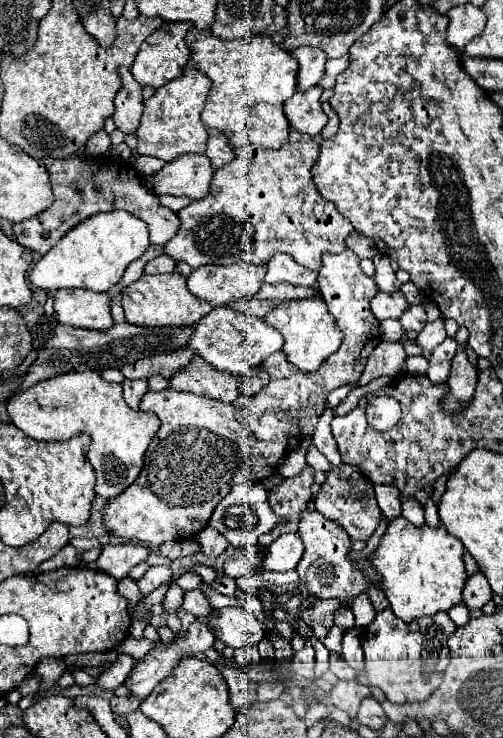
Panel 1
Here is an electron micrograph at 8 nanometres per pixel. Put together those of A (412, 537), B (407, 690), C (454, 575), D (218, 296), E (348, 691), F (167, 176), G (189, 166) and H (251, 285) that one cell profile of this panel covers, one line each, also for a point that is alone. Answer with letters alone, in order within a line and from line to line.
A C
B
D H
E
F G

